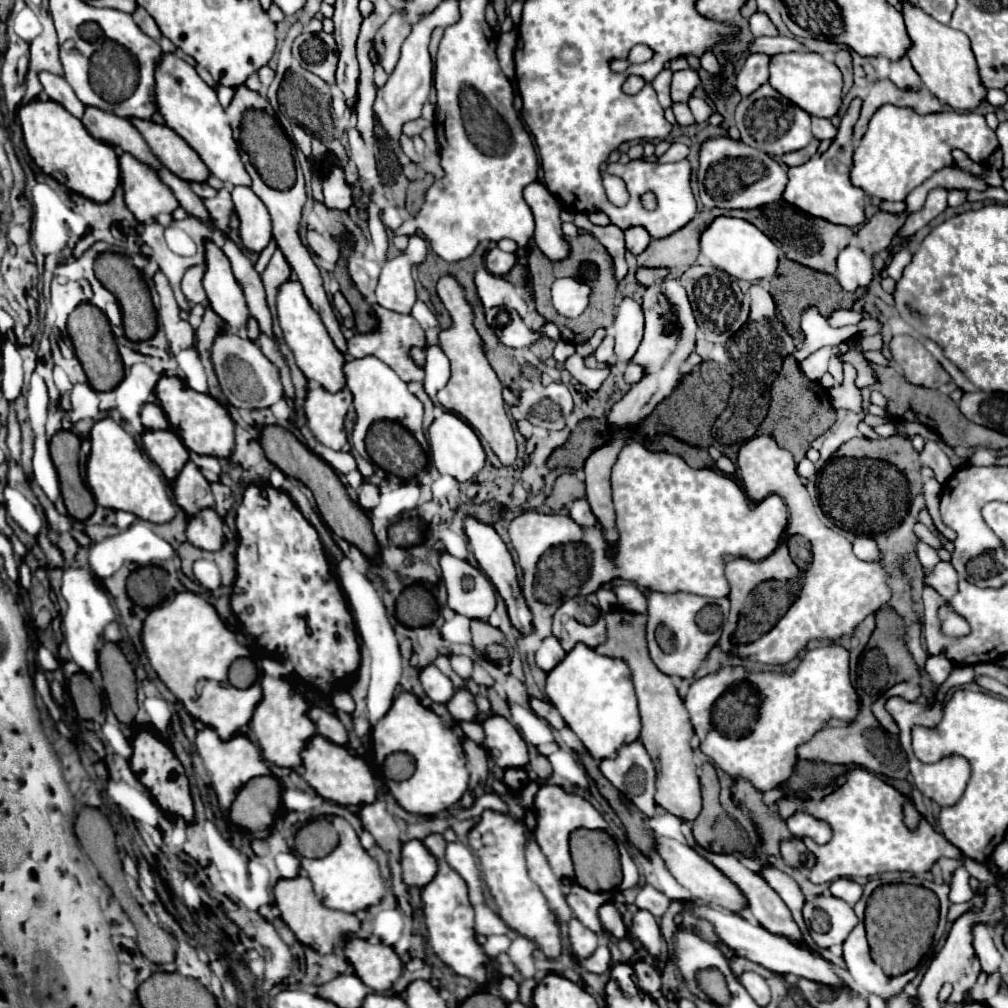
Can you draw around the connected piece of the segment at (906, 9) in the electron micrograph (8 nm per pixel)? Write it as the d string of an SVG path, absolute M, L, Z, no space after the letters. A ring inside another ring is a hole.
M908 1L902 3L902 15L906 21L908 37L912 41L906 55L920 75L922 85L932 95L936 95L940 103L950 105L956 111L974 109L986 97L986 87L982 87L982 81L978 79L978 67L970 49L968 35L936 21L934 17L926 15L918 5L912 5Z

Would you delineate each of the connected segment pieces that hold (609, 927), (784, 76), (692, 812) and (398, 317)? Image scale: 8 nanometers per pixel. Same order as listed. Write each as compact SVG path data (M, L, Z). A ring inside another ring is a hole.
M606 902L598 909L598 917L604 931L608 931L610 935L614 935L616 939L626 937L626 927L622 923L622 917L616 906L612 902Z
M782 53L770 59L770 85L812 117L830 119L842 109L844 79L840 69L818 53Z
M612 611L604 615L606 619L606 641L596 647L600 655L618 657L628 663L634 677L634 687L638 695L638 707L642 715L642 735L648 755L656 765L656 805L664 807L668 813L680 817L682 821L694 821L702 811L700 783L696 775L696 765L692 757L690 739L694 735L688 711L672 685L672 679L654 667L646 645L646 615L628 613L628 611Z
M373 305L373 309L378 319L378 327L374 330L374 333L366 333L366 335L354 335L352 339L346 341L348 345L348 355L350 357L366 357L366 355L374 355L378 357L380 361L384 361L386 365L390 365L398 377L402 381L422 381L424 379L424 371L420 367L416 367L416 363L410 359L410 349L412 347L424 347L426 345L426 337L424 337L424 329L418 325L418 321L410 315L402 315L402 313L396 313L380 307L379 305Z

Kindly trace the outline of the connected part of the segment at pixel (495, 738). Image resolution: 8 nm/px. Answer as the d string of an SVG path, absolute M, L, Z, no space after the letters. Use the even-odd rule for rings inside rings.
M500 715L488 717L484 723L484 747L490 751L496 765L502 769L524 767L528 763L528 747L518 729Z

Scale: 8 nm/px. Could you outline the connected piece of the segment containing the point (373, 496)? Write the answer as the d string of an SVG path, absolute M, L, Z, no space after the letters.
M364 481L364 483L362 483L362 487L360 487L360 491L358 491L358 501L360 501L360 507L364 507L366 511L374 509L374 507L378 505L378 495L380 495L378 485Z

